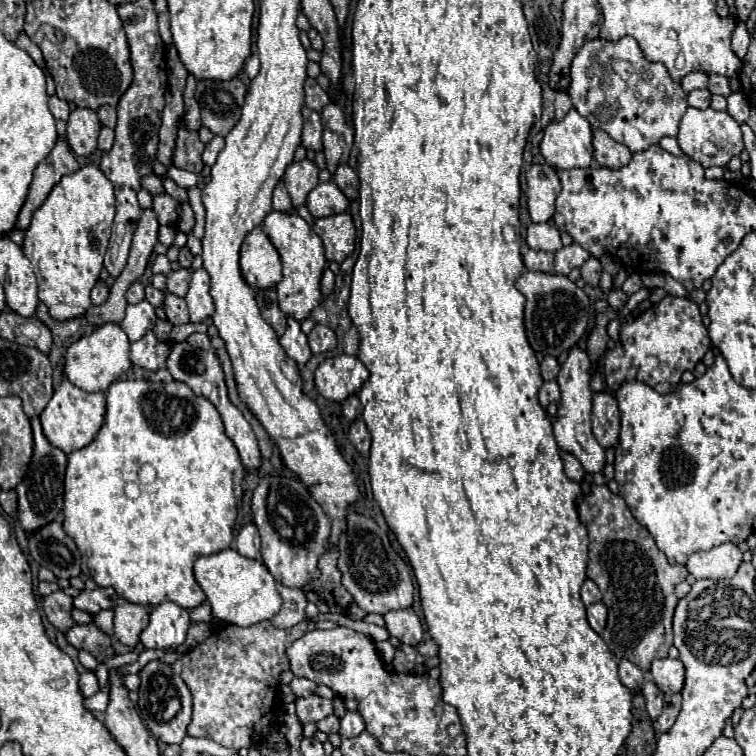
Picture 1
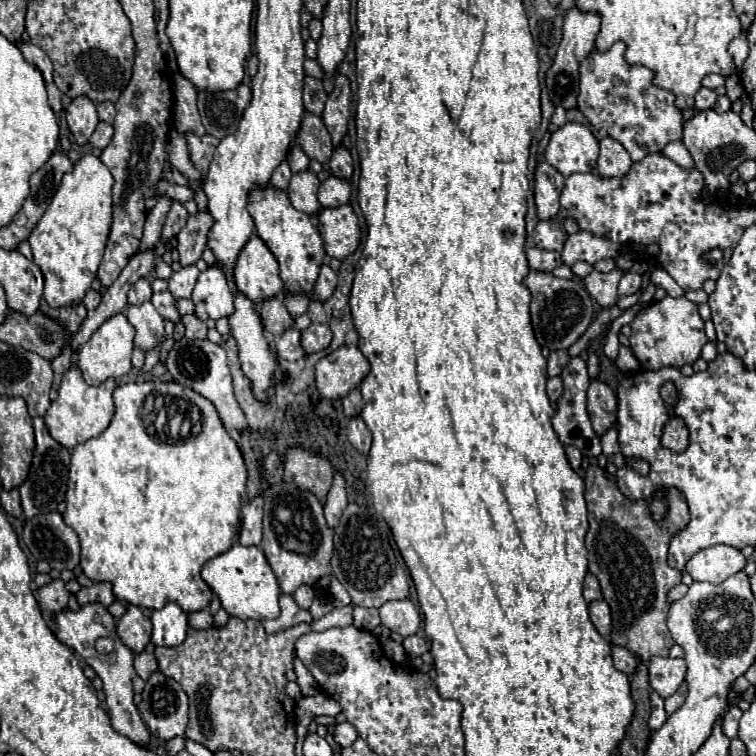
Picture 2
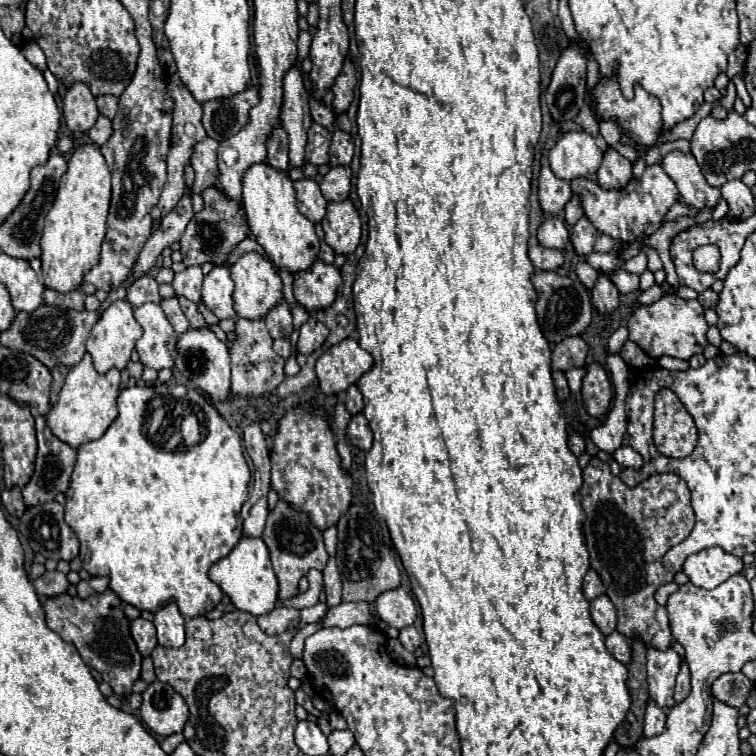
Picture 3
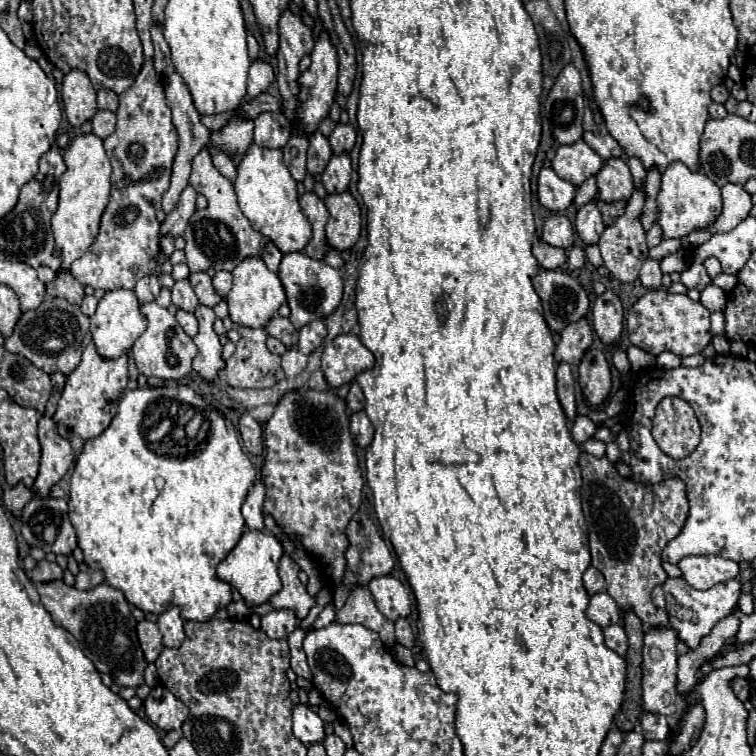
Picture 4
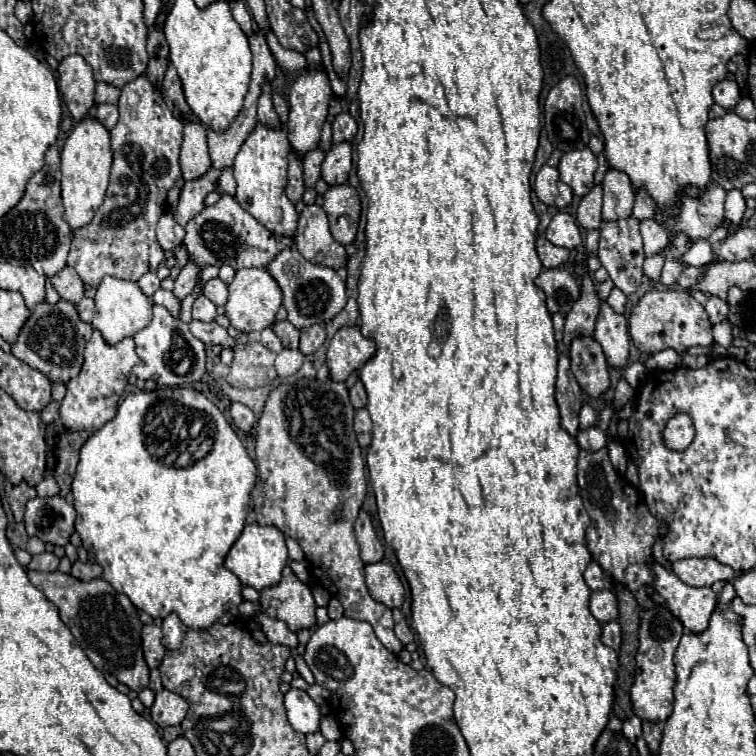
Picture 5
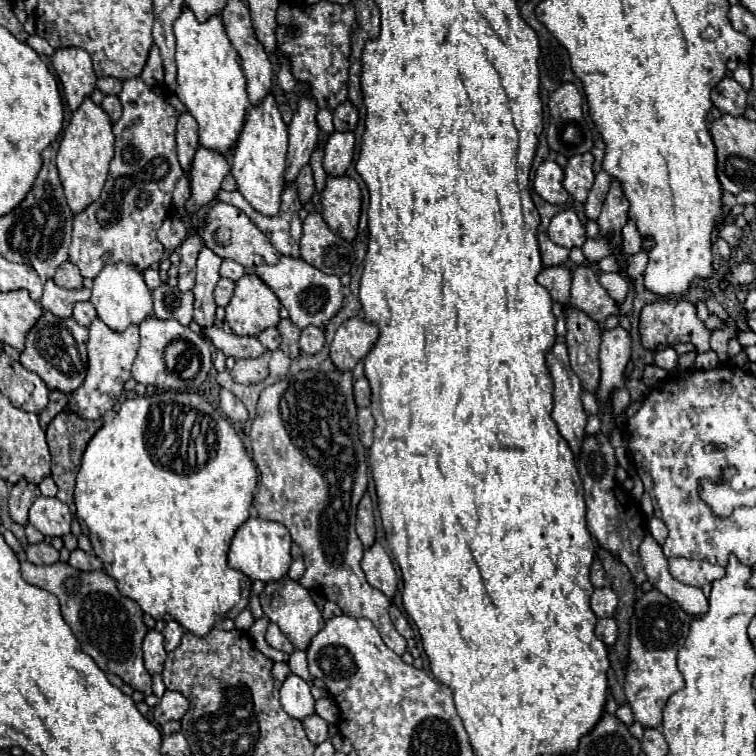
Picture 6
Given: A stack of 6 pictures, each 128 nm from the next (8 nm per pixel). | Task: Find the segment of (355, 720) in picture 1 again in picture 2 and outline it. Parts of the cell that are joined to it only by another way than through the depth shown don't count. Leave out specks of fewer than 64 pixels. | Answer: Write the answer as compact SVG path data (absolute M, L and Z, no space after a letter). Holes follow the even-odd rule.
M350 722L336 724L336 730L334 730L334 740L336 740L342 748L344 748L344 746L350 746L356 738L358 738L358 732L356 732L356 728L354 728Z

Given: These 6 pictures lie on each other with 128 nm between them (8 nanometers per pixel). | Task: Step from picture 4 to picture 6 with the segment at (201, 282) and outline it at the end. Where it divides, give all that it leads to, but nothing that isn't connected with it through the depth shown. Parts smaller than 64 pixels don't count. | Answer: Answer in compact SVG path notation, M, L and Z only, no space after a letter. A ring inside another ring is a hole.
M220 278L216 288L214 288L214 300L218 306L226 306L230 302L230 296L232 296L232 290L234 290L234 280L228 280L228 278Z

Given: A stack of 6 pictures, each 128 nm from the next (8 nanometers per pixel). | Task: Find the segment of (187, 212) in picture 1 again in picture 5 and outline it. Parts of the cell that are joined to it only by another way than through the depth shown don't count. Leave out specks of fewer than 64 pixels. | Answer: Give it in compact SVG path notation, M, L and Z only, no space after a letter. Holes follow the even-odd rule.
M188 122L184 126L180 168L184 180L198 180L200 176L204 176L204 172L208 172L208 168L212 168L206 146L206 128L202 124ZM222 194L220 204L204 208L198 216L194 216L186 224L184 244L188 248L190 260L198 266L198 270L206 266L232 266L240 268L264 268L278 254L278 242L272 232L268 232L260 222L256 222L236 200L234 196ZM196 276L197 284L193 290L193 292L188 295L184 300L181 301L181 309L180 309L180 315L179 318L185 322L188 323L190 320L192 320L192 306L195 301L195 299L201 294L201 287L199 285L200 276Z

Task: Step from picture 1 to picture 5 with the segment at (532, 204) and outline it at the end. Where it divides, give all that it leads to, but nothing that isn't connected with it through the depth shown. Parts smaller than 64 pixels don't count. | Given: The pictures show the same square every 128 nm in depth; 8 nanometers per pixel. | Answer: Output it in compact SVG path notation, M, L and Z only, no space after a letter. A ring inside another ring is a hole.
M542 166L542 170L536 174L534 190L544 204L556 206L558 210L572 202L572 188L568 188L568 184L558 178L558 170L552 166Z

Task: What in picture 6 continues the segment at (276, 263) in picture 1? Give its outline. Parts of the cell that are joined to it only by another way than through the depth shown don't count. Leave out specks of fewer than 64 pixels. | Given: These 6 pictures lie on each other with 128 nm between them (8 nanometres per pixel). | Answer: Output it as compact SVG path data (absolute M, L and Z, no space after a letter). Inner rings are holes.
M248 272L236 280L234 294L226 306L226 322L238 336L258 336L262 330L280 322L278 310L278 296L260 280L260 276Z

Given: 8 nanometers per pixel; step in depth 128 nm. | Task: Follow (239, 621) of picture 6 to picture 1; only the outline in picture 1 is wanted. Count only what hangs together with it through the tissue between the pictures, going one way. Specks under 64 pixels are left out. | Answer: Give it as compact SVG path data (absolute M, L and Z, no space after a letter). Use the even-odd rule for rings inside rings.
M278 584L278 592L284 600L280 612L272 618L272 624L276 628L290 628L302 620L306 620L304 616L304 608L308 604L304 592L300 588L288 588L284 584Z

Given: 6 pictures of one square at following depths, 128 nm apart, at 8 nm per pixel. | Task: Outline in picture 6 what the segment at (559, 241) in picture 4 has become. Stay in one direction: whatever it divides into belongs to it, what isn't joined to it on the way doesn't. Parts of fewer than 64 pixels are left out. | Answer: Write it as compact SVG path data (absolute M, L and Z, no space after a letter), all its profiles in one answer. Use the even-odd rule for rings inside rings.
M572 210L556 214L548 226L548 238L564 248L580 248L586 242L586 230Z

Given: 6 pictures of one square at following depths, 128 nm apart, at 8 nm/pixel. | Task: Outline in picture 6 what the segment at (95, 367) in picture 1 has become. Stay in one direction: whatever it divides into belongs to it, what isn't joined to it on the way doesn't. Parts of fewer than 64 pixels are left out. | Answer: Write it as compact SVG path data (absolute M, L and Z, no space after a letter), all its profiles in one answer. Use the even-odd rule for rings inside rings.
M114 264L106 266L96 278L92 286L92 304L98 312L98 318L108 324L114 332L124 332L130 324L140 324L152 314L152 296L148 286L142 280L142 274L130 264Z

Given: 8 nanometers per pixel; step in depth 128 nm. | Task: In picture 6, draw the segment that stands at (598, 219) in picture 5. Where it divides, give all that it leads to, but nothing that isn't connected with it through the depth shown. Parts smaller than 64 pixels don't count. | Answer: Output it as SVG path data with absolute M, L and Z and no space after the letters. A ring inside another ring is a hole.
M598 172L596 180L594 180L594 186L592 186L590 194L588 194L588 200L584 204L586 220L598 220L604 198L606 198L606 192L608 192L608 186L610 186L610 176L606 172Z

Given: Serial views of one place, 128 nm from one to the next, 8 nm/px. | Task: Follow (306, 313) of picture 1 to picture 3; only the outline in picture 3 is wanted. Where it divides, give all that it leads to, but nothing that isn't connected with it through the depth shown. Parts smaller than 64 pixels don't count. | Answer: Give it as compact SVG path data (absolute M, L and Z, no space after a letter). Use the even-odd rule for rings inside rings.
M254 164L242 180L242 206L246 212L248 226L256 242L264 248L266 256L278 270L284 272L302 272L312 268L320 254L320 240L314 232L314 224L302 216L296 208L294 188L288 174L274 170L268 164Z

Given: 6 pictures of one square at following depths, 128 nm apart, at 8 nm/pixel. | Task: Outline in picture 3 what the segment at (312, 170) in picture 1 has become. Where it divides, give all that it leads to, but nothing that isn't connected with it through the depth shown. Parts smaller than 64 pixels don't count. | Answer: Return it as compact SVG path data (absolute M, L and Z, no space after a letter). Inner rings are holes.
M302 178L298 182L294 182L294 190L296 190L296 206L298 210L312 222L320 222L326 214L326 198L320 192L320 186L316 180L310 178Z

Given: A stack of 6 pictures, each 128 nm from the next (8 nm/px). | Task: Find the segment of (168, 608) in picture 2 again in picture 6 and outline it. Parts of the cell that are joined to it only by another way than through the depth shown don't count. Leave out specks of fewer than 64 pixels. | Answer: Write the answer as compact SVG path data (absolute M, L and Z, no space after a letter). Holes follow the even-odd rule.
M170 620L170 622L166 622L166 628L162 630L162 634L164 634L164 646L170 652L170 650L176 650L180 646L184 628L176 620Z

